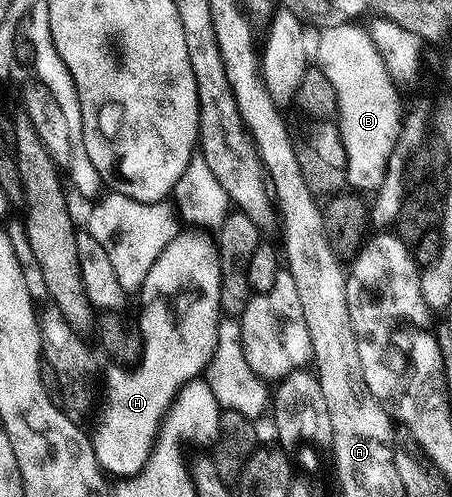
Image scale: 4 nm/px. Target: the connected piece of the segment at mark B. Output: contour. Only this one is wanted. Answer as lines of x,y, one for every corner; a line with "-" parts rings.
351,22
322,27
318,35
315,63
323,77
331,81
331,89
335,89
337,125
347,153
346,184
357,193
376,192
385,180
403,118
398,84
389,76
383,57
364,26

